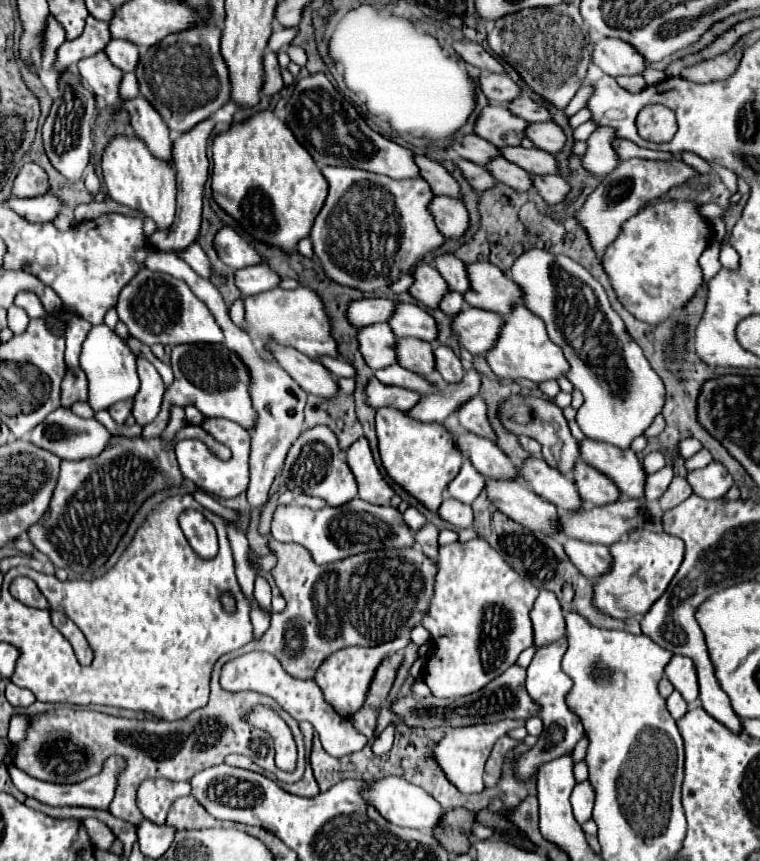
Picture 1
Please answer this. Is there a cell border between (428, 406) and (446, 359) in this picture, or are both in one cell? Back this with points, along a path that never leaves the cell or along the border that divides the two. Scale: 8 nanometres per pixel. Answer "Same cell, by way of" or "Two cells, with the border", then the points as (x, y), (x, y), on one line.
Two cells, with the border (436, 370), (441, 374), (441, 377), (443, 377), (443, 379), (447, 383), (454, 384), (459, 383), (463, 379), (466, 373), (466, 367)

